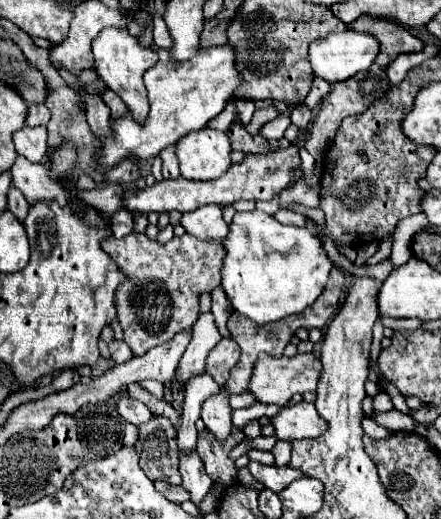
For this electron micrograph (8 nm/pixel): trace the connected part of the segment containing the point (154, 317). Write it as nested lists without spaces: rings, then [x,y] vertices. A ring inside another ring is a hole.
[[[133,231],[123,239],[109,235],[101,241],[101,247],[125,275],[125,281],[117,289],[115,307],[119,309],[117,321],[123,329],[123,341],[135,357],[145,355],[147,349],[155,345],[167,343],[175,333],[185,331],[197,321],[199,297],[211,293],[219,285],[225,257],[221,243],[199,241],[189,233],[173,237],[167,245],[159,245],[145,233]]]

